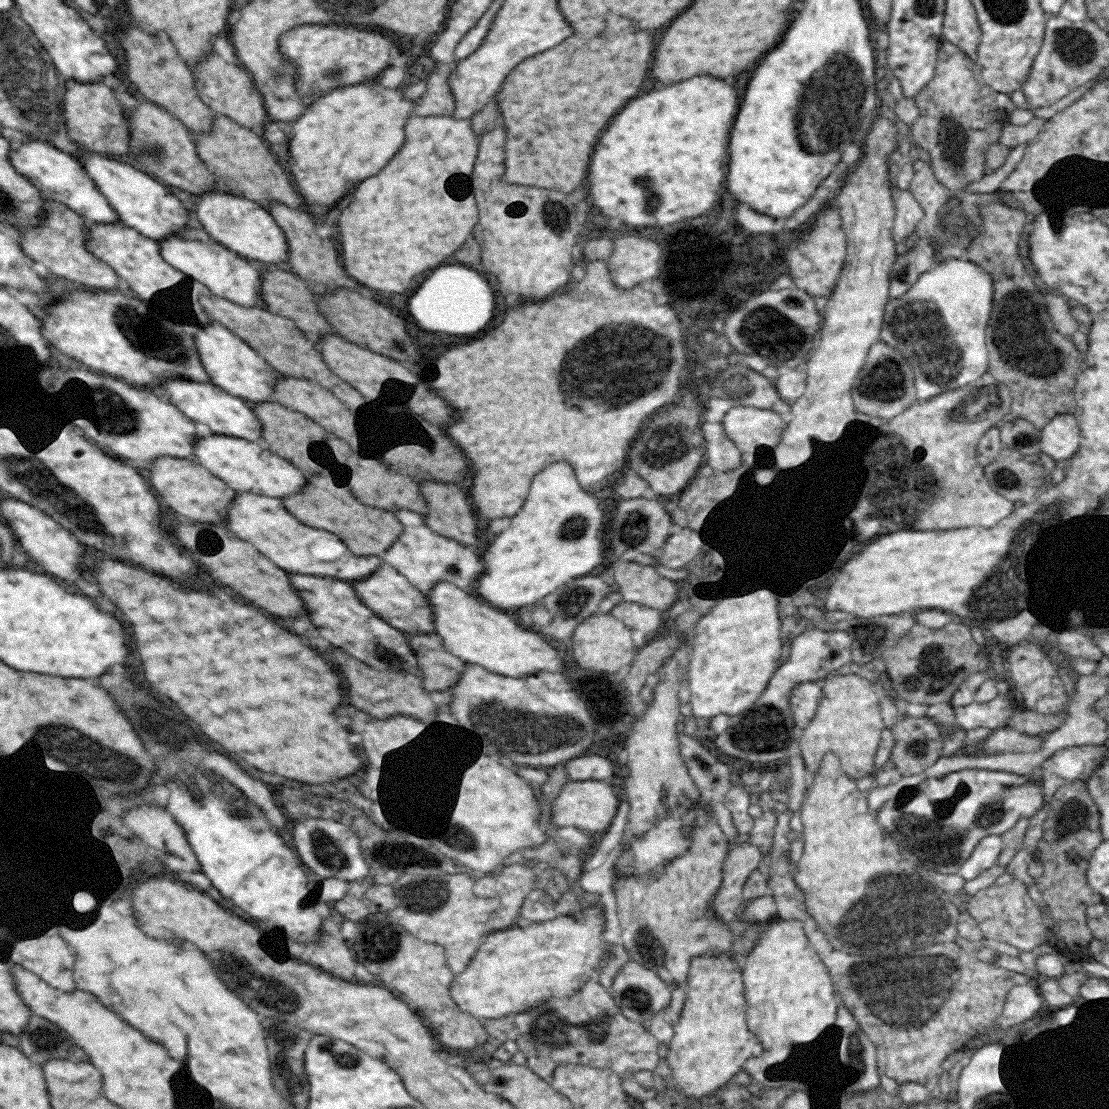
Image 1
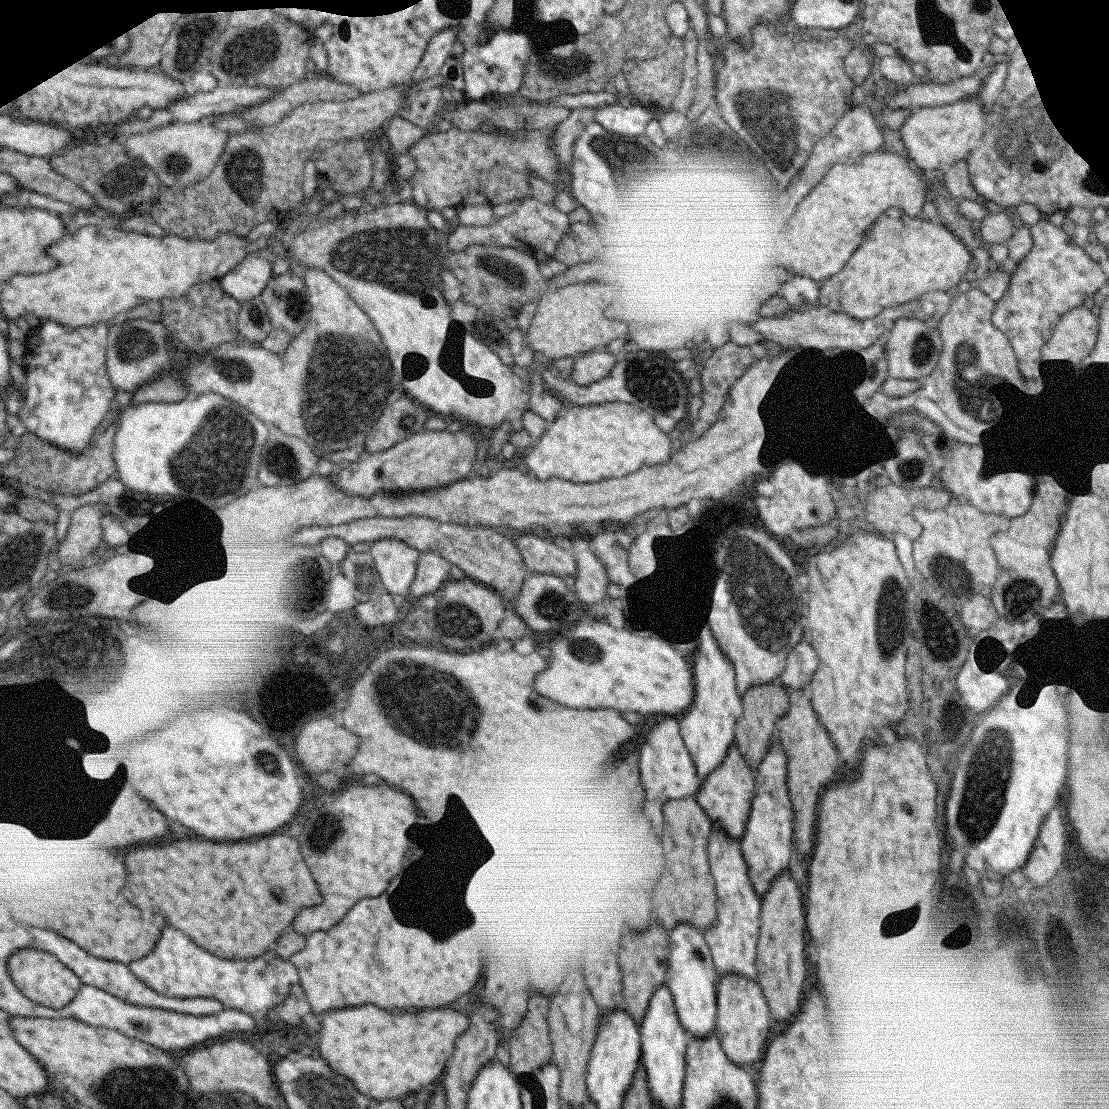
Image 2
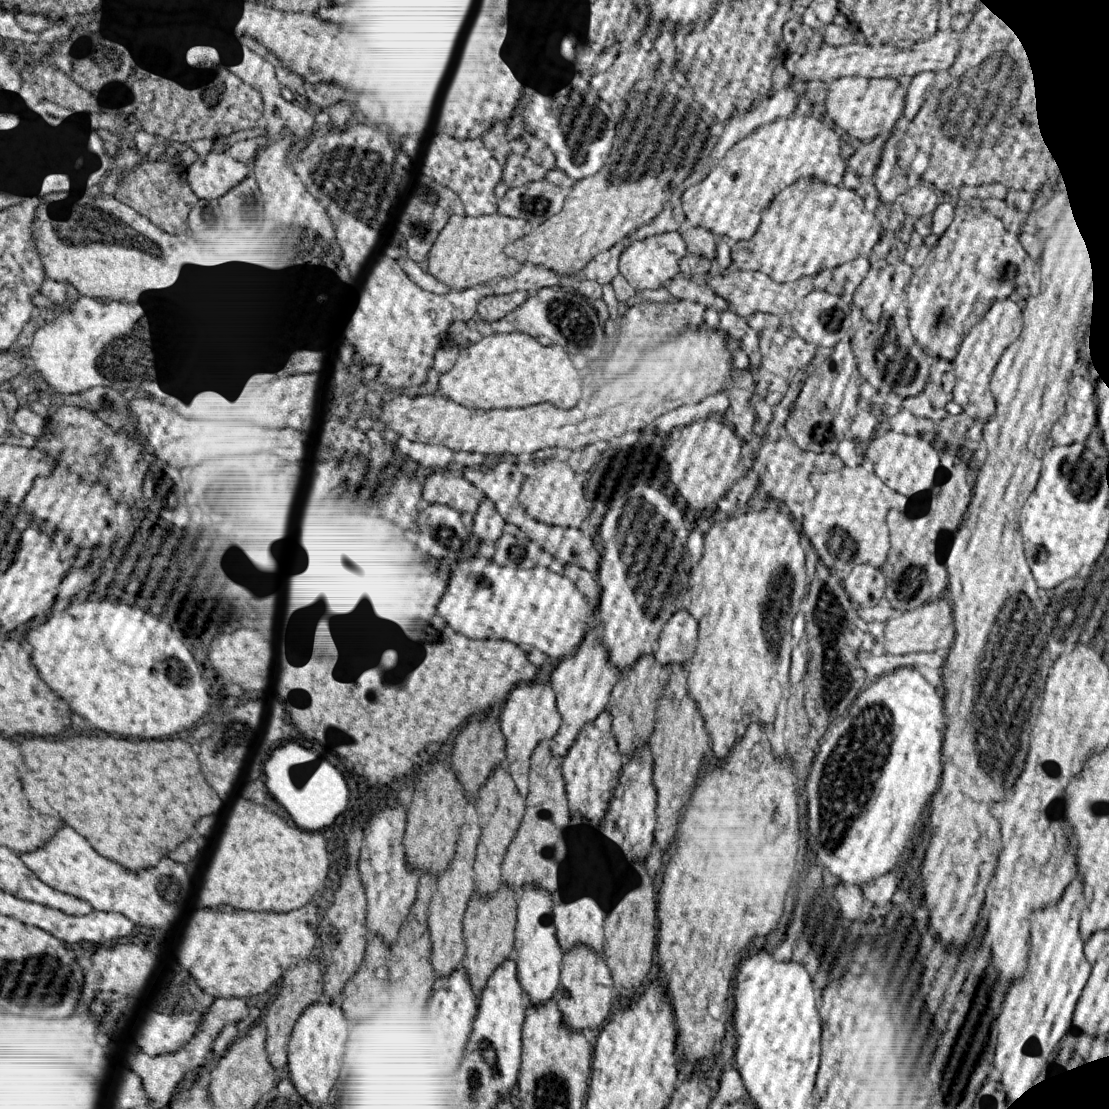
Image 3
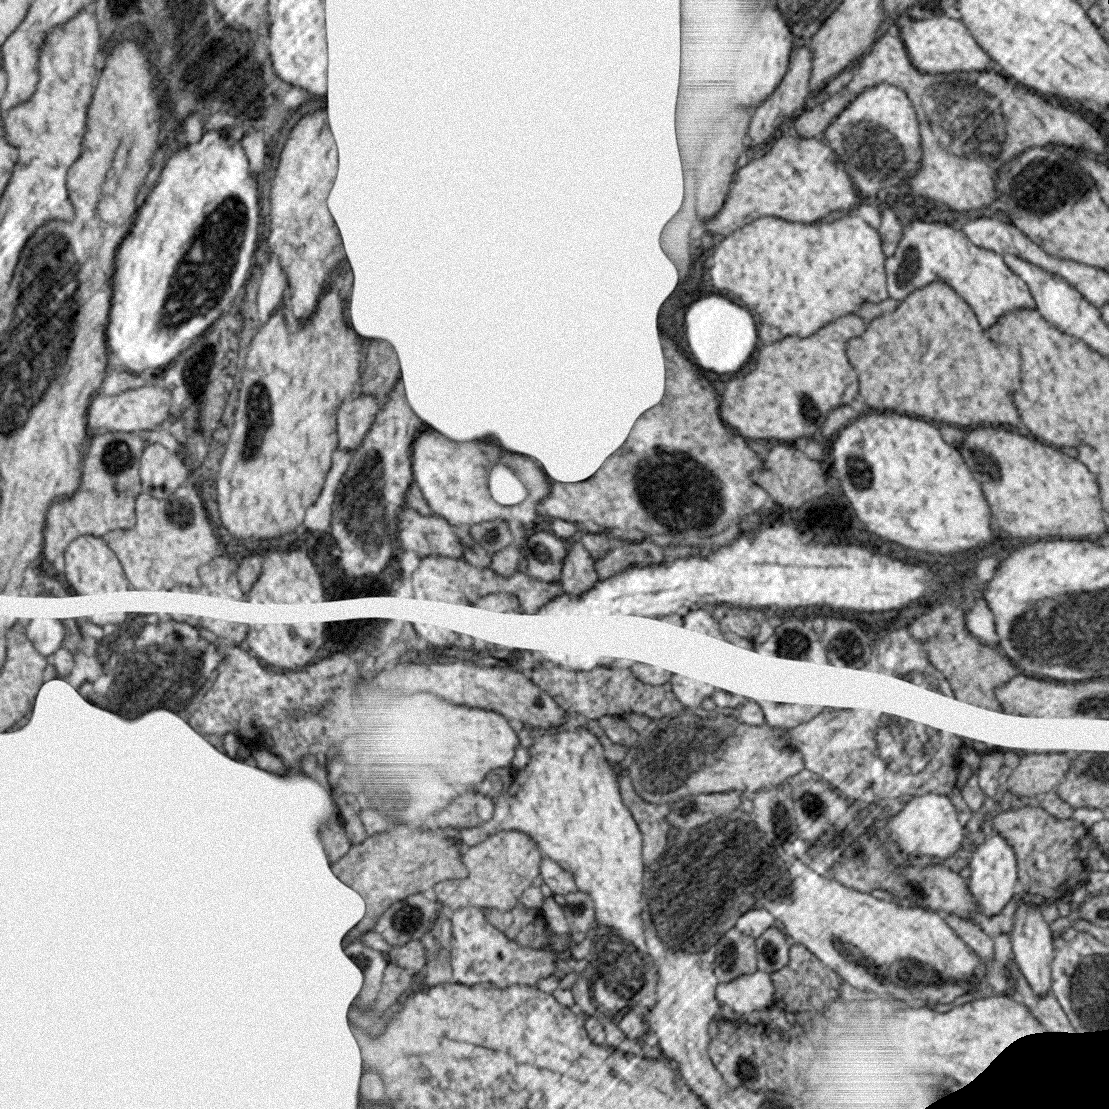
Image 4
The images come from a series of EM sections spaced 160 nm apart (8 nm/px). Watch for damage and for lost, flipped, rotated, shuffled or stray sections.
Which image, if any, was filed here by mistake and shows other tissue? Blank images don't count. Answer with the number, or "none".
none

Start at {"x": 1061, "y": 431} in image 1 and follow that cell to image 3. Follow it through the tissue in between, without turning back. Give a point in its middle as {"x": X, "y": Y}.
{"x": 212, "y": 175}

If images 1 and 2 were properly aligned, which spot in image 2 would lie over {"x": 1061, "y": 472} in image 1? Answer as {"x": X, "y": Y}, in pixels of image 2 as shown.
{"x": 256, "y": 264}

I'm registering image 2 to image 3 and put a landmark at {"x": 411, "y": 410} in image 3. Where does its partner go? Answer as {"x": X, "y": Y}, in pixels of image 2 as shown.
{"x": 521, "y": 496}

